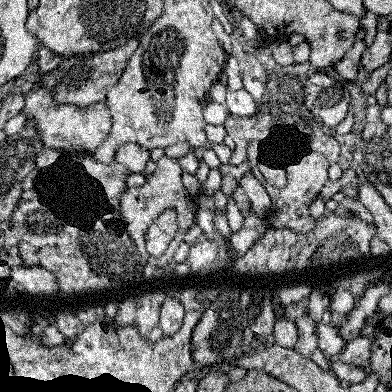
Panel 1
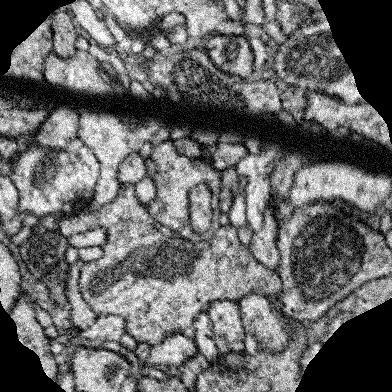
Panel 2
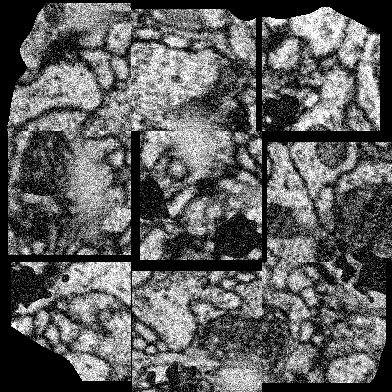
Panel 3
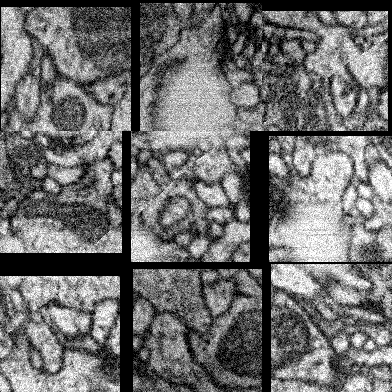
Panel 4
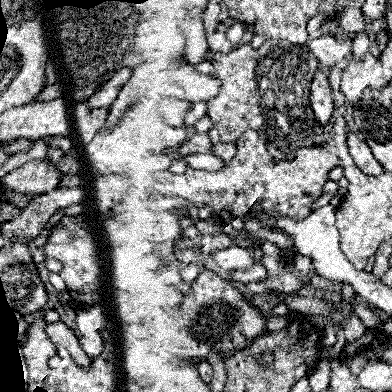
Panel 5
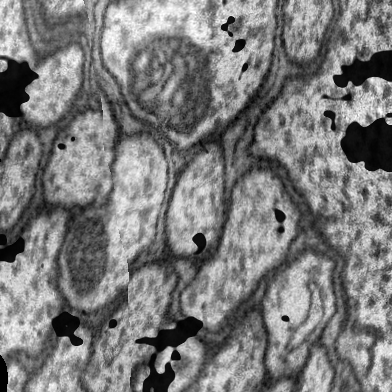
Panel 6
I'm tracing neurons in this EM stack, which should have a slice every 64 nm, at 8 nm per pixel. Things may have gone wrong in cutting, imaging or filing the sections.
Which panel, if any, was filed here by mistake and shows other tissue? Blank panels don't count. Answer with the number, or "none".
6

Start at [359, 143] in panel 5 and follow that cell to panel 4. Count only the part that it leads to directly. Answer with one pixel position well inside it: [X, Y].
[385, 184]

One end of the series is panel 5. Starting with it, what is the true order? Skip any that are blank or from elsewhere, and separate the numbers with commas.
5, 3, 4, 2, 1

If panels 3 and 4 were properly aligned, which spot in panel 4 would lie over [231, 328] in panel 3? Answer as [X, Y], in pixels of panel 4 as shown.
[299, 125]

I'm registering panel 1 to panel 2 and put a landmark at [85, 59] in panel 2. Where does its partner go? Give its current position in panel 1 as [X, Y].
[203, 4]

